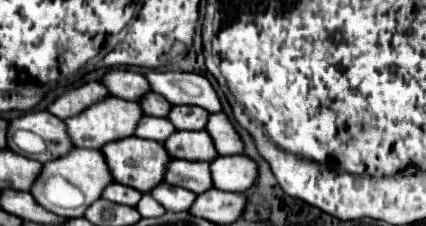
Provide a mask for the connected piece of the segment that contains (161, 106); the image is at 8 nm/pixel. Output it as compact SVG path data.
M146 92L140 100L138 100L138 104L140 104L140 108L142 108L142 112L146 114L146 116L166 116L168 112L170 112L170 102L166 102L166 100L162 100L162 96L158 96L158 94L154 94L154 92Z

